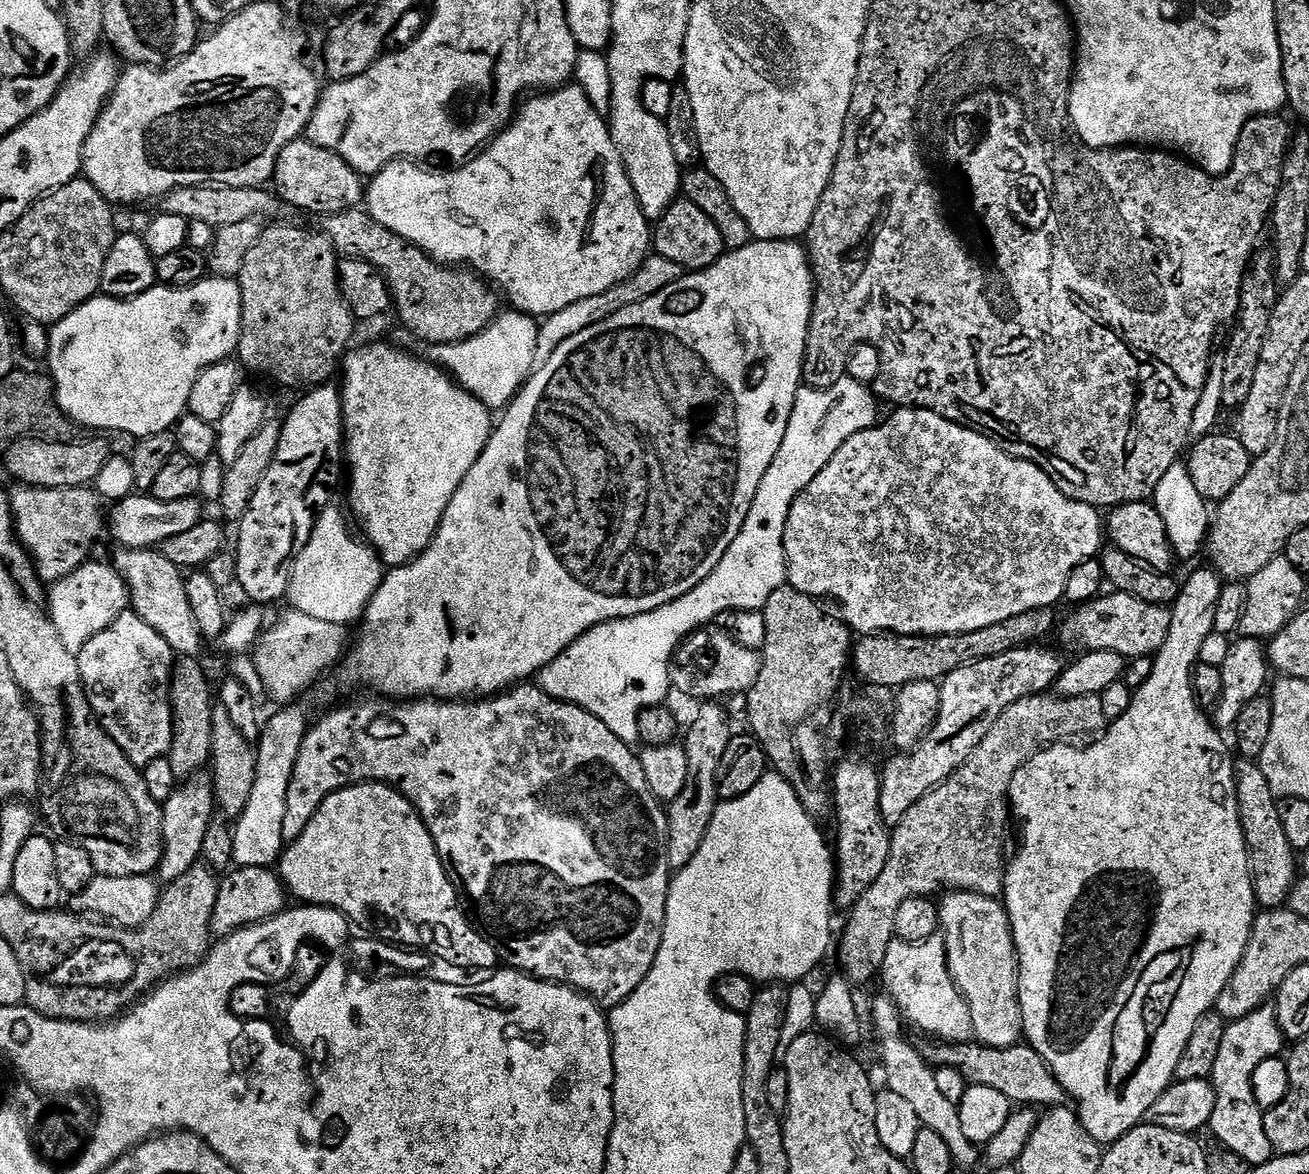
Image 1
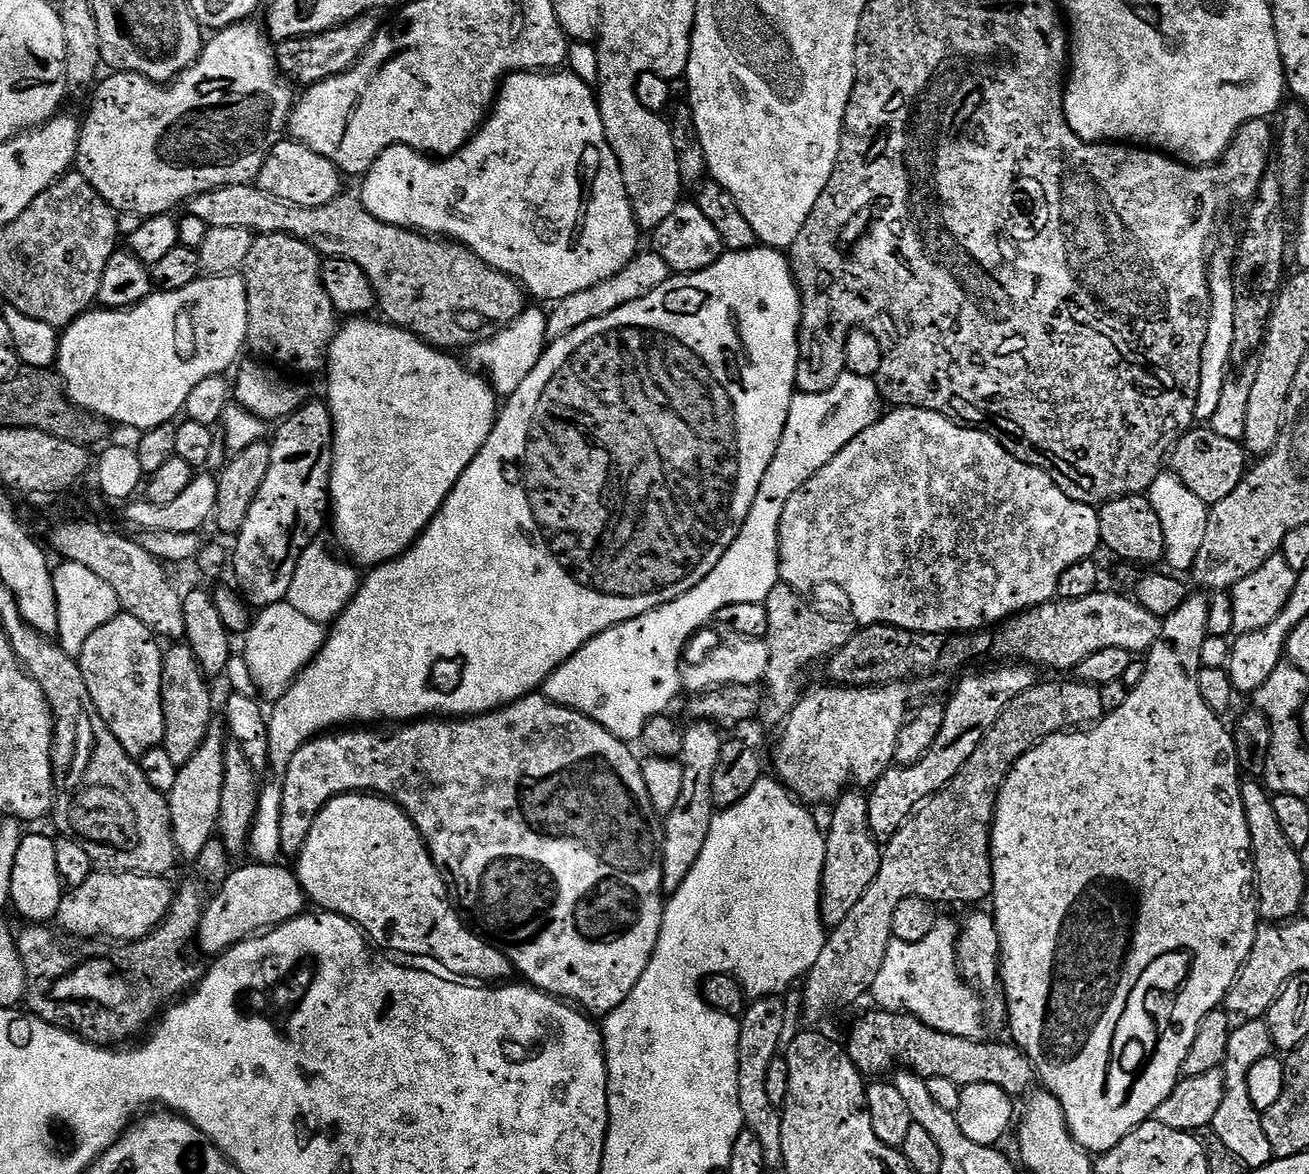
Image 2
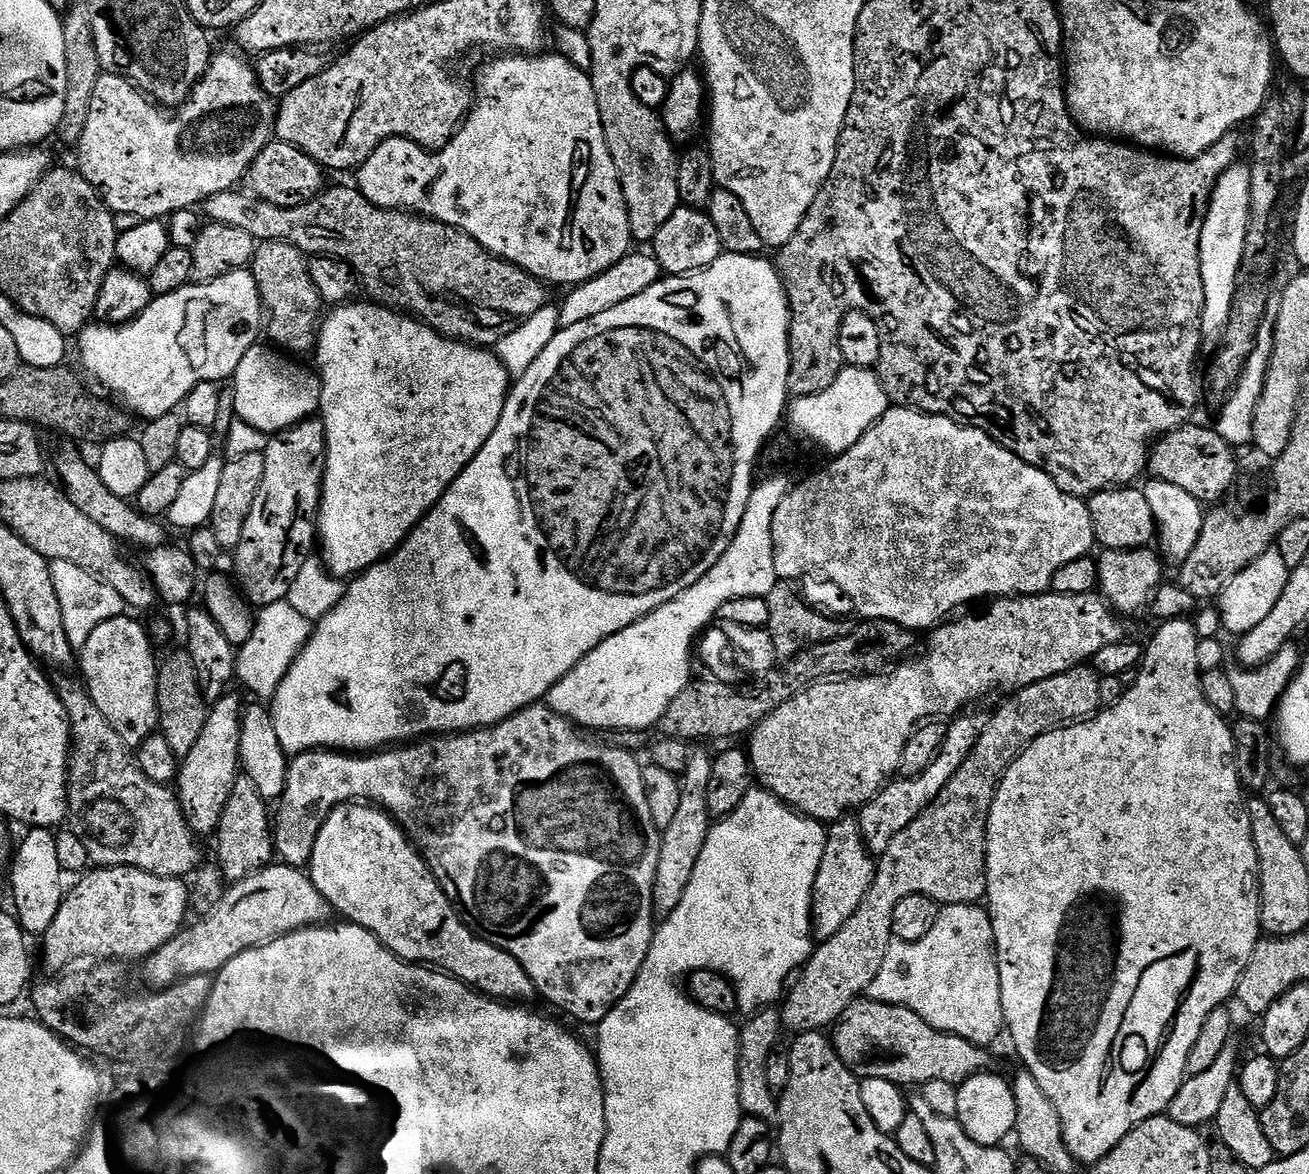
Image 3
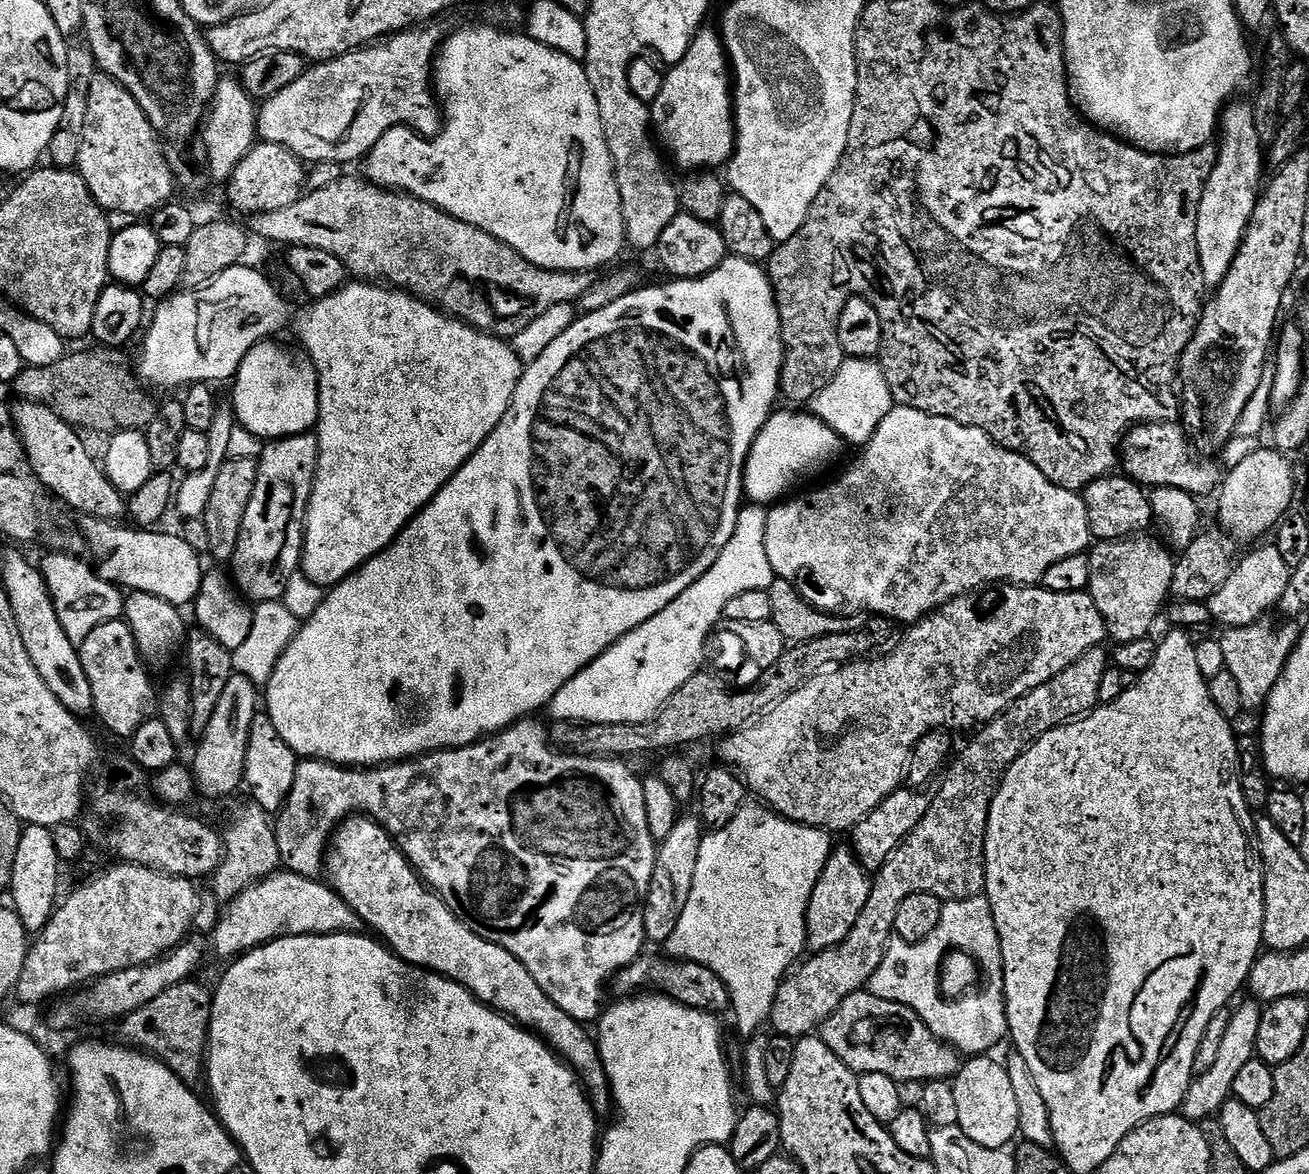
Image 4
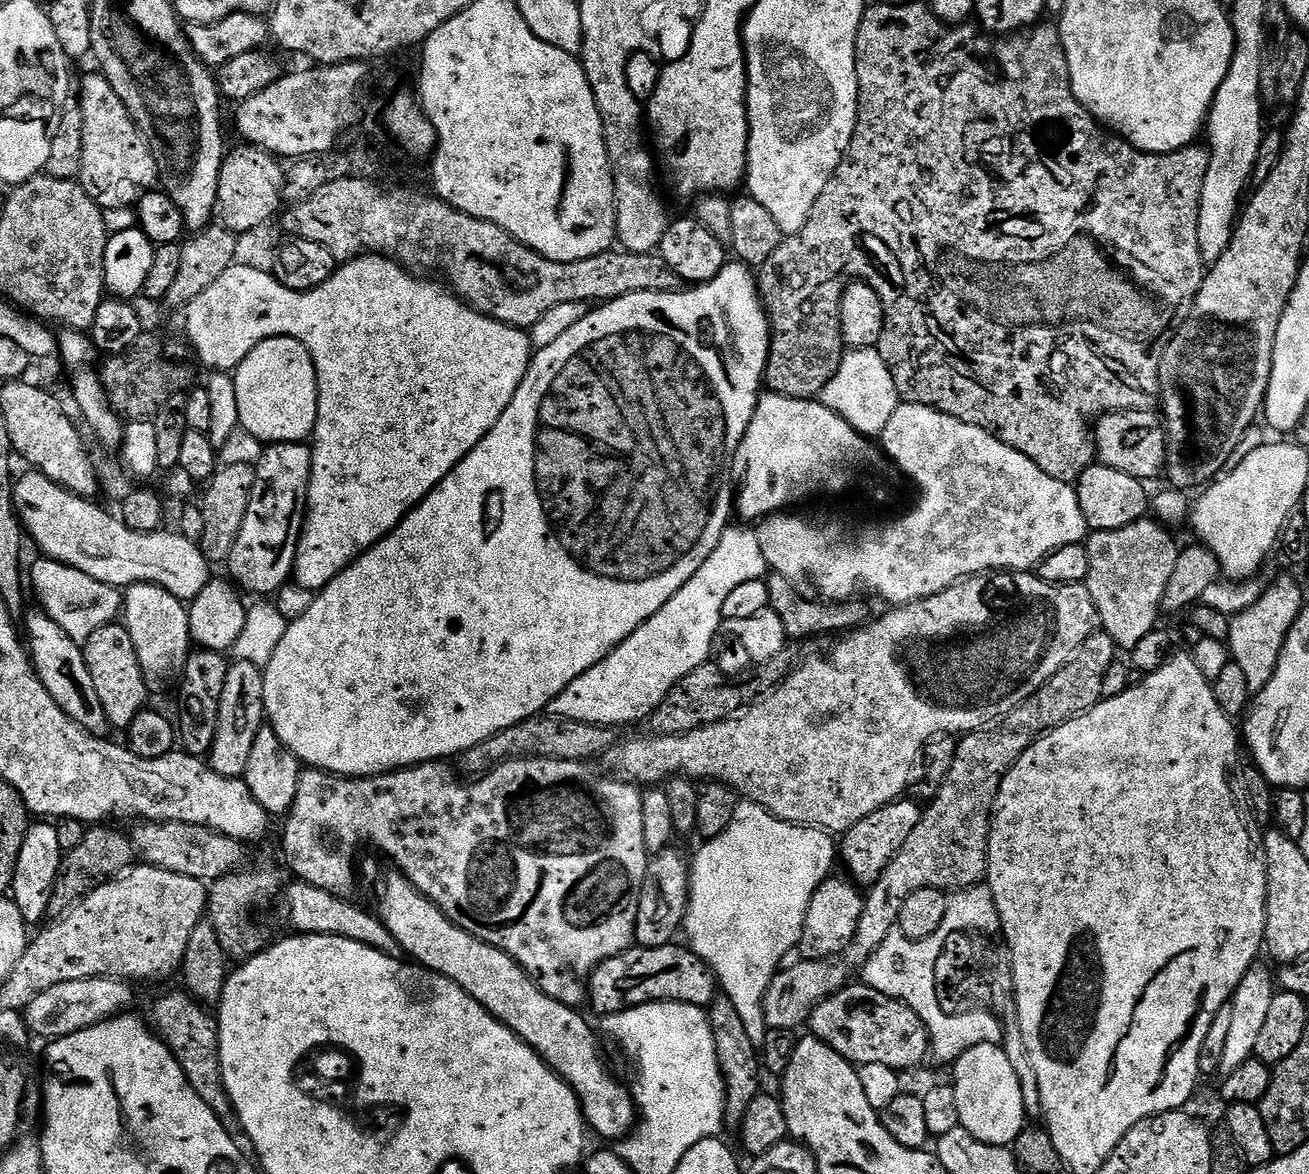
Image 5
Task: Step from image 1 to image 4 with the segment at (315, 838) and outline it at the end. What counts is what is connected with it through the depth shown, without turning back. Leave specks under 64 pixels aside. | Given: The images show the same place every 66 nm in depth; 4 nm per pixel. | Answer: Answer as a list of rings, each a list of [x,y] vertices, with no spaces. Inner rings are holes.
[[[363,814],[349,816],[347,821],[336,829],[330,841],[330,872],[331,868],[330,887],[356,911],[361,925],[368,927],[369,924],[373,933],[384,932],[384,936],[392,940],[392,946],[402,946],[401,960],[418,958],[418,962],[432,964],[432,968],[436,968],[438,972],[450,973],[452,981],[476,995],[488,1008],[497,1009],[501,1016],[514,1018],[515,1023],[527,1028],[529,1032],[539,1034],[557,1056],[572,1065],[573,1072],[579,1075],[589,1097],[594,1098],[597,1113],[613,1111],[612,1089],[609,1088],[604,1074],[604,1063],[598,1055],[597,1041],[588,1040],[588,1032],[584,1029],[587,1027],[581,1021],[570,1018],[566,1010],[556,1008],[554,1002],[548,999],[546,990],[542,990],[542,986],[538,986],[538,982],[530,978],[530,970],[526,970],[522,962],[514,958],[514,954],[502,950],[502,946],[484,943],[484,940],[475,936],[469,928],[463,927],[460,921],[438,902],[437,897],[430,894],[427,887],[422,886],[420,876],[413,872],[411,864],[405,861],[402,850],[396,847],[395,842],[379,824]]]

